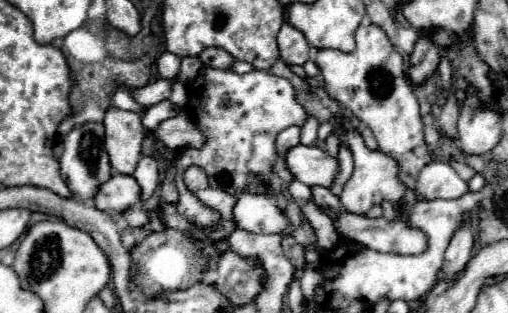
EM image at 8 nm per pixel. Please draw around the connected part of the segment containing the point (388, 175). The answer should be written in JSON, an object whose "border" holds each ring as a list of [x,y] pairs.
{"border":[[[347,130],[339,140],[341,140],[341,144],[345,144],[351,150],[351,156],[355,162],[353,174],[347,180],[343,192],[339,194],[343,210],[351,212],[351,214],[367,214],[373,206],[381,204],[383,200],[389,200],[393,206],[397,206],[407,192],[407,186],[399,180],[399,164],[391,156],[387,156],[379,150],[369,150],[365,146],[361,134],[355,130]]]}

